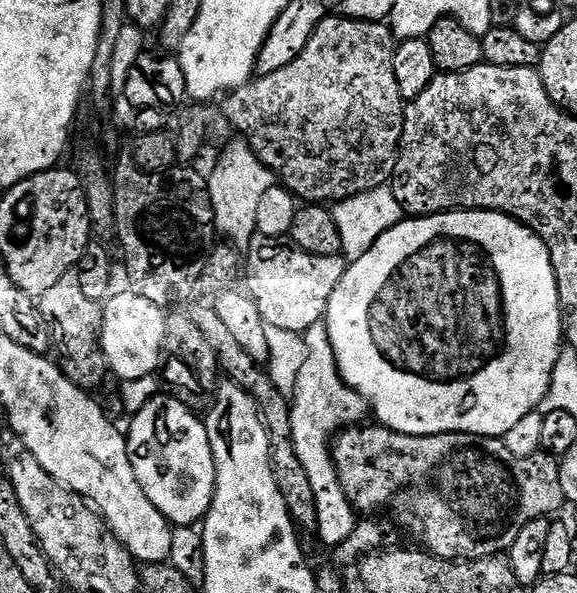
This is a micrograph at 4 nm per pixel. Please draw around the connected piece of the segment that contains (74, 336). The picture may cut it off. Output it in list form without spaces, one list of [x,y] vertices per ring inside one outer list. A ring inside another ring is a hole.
[[[75,270],[61,274],[59,281],[38,297],[37,303],[41,314],[47,319],[54,351],[59,351],[59,367],[78,388],[95,390],[109,376],[107,359],[103,357],[103,349],[99,347],[103,329],[103,304],[81,291],[81,278]]]

